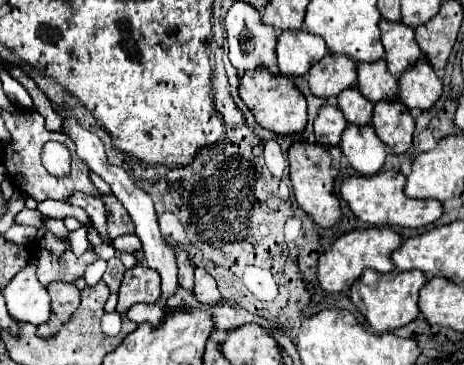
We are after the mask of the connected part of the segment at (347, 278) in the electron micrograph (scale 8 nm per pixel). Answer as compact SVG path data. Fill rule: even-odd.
M357 228L341 238L337 238L325 254L319 258L319 282L325 292L343 292L349 290L351 284L361 276L363 270L373 268L381 274L387 274L389 270L395 270L395 264L391 262L391 252L399 248L403 238L391 230L391 228Z

